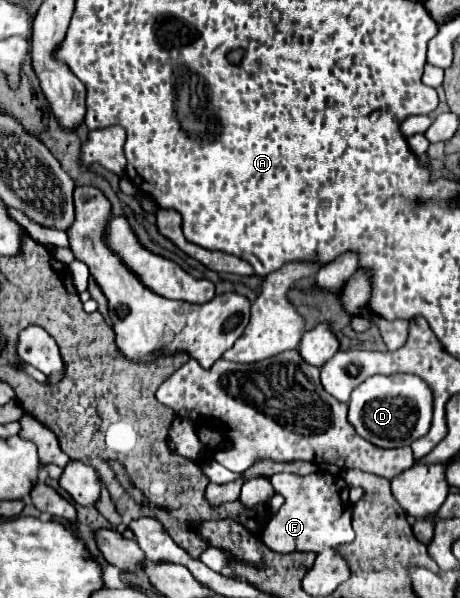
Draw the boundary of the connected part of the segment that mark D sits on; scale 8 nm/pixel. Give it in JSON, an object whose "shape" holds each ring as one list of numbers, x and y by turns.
{"shape":[[392,374,370,376,354,392,348,404,348,422,356,434,380,448,410,446,430,430,432,422,432,390,420,376]]}

